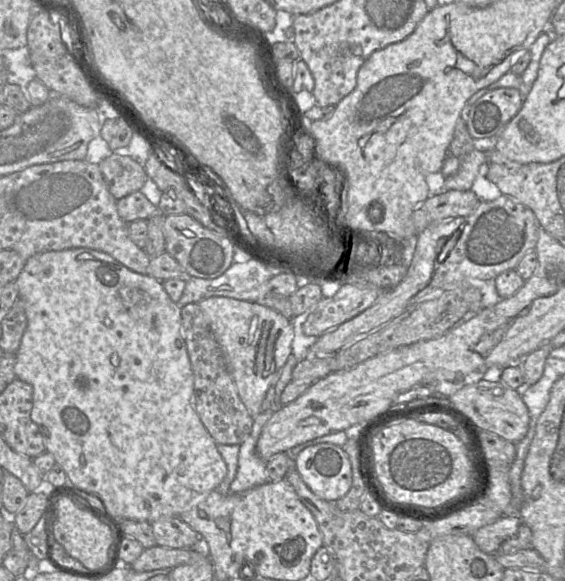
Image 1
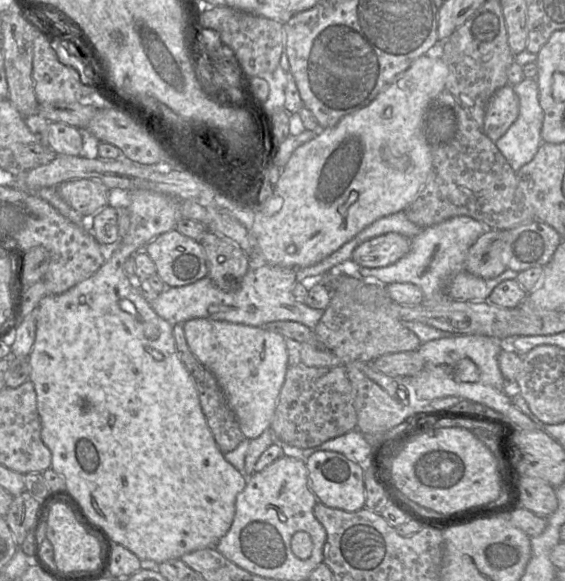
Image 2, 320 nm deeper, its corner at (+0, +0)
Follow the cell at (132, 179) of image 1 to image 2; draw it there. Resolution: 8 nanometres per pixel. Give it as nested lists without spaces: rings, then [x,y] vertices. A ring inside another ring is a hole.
[[[72,179],[56,186],[58,195],[82,216],[93,216],[108,204],[109,189],[100,181]]]

